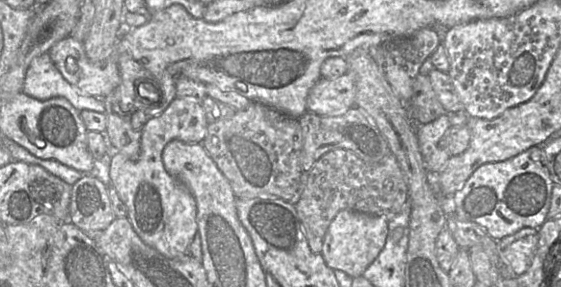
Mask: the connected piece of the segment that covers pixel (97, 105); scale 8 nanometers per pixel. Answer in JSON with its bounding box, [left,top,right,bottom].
[22,53,105,112]

